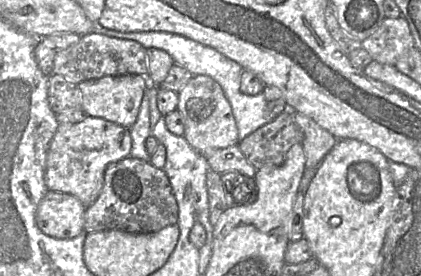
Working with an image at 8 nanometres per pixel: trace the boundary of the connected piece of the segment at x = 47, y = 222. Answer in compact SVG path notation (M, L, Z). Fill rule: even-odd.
M48 191L40 201L35 222L47 236L72 239L84 231L86 207L74 196L58 191Z

